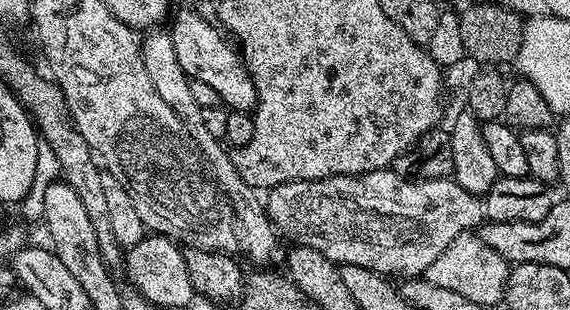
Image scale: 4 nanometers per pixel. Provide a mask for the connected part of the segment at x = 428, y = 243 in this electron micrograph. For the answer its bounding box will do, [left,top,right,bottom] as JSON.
[267,168,483,276]

